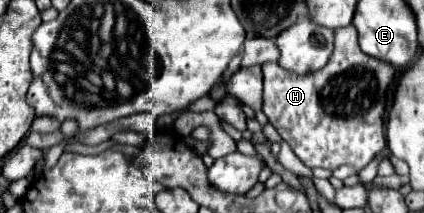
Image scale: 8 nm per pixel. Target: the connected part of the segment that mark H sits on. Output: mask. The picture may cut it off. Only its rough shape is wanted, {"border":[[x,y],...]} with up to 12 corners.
{"border":[[353,25],[329,63],[265,63],[263,113],[309,167],[387,147],[395,69]]}

